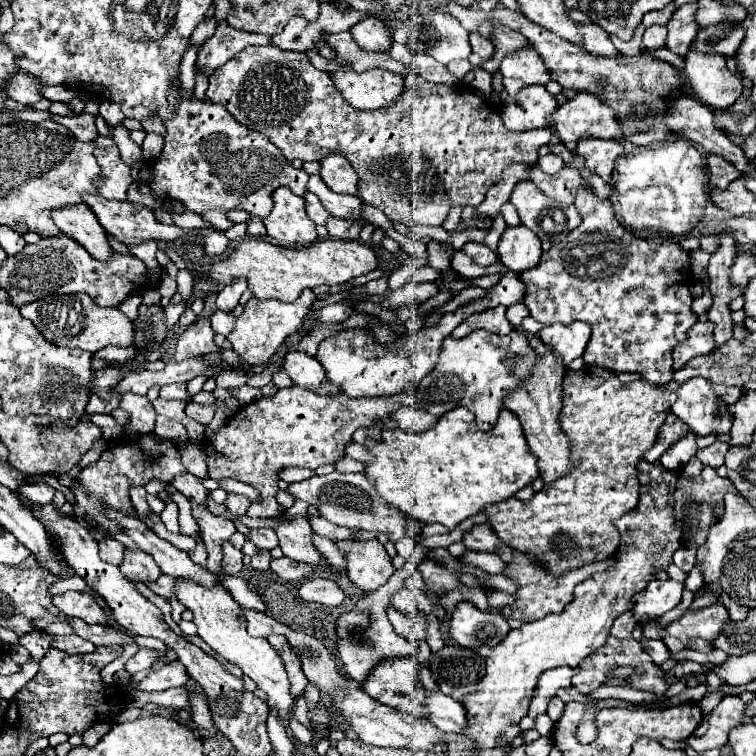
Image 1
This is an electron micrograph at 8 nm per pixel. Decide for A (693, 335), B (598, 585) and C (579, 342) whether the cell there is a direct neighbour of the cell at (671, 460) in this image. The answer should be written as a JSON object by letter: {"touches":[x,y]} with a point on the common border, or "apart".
{"A":"apart","B":{"touches":[667,469]},"C":"apart"}

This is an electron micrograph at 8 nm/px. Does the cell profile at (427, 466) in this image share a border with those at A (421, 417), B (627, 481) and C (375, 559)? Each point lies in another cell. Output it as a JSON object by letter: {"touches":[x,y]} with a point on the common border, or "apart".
{"A":{"touches":[419,431]},"B":{"touches":[497,503]},"C":"apart"}

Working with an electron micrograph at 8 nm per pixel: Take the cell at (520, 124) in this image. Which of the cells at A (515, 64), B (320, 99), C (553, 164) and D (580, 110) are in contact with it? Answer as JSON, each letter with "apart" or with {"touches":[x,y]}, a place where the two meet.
{"A":{"touches":[520,90]},"B":{"touches":[518,130]},"C":"apart","D":{"touches":[551,115]}}

